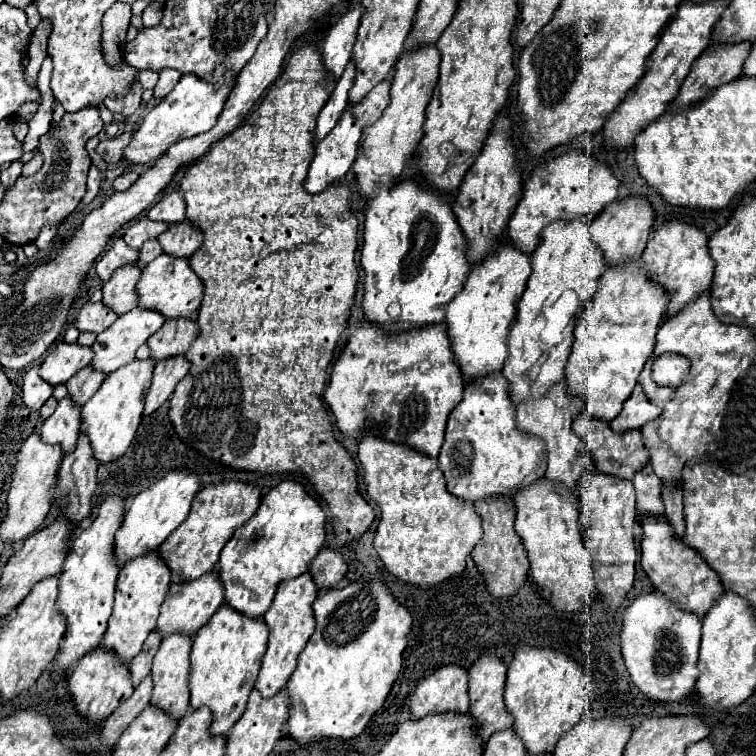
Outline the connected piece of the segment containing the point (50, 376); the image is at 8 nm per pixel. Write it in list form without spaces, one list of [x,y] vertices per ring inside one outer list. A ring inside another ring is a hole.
[[[57,342],[51,348],[51,352],[45,356],[45,360],[41,364],[41,370],[39,370],[39,376],[43,380],[47,380],[49,384],[53,384],[53,386],[55,384],[65,384],[79,368],[83,368],[89,362],[91,362],[91,346],[81,346],[79,342],[73,342],[73,344],[69,344],[69,342]]]

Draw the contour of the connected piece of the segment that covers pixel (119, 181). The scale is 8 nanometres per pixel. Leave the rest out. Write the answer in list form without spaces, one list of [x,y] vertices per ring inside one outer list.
[[[123,172],[121,176],[117,176],[117,178],[113,180],[113,188],[115,188],[115,190],[127,190],[137,178],[139,178],[137,172]]]

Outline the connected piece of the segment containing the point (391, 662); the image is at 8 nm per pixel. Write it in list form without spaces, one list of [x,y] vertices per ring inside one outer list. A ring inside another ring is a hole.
[[[381,580],[351,582],[343,588],[329,588],[321,596],[317,596],[313,612],[317,620],[315,634],[299,654],[297,668],[287,682],[291,708],[285,732],[299,744],[307,744],[319,738],[347,740],[359,736],[365,730],[371,716],[383,706],[393,682],[399,676],[403,650],[407,648],[407,636],[413,622],[409,610],[397,602],[389,584]]]

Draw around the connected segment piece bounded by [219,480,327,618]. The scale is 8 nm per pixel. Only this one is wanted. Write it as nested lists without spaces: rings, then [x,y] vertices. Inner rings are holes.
[[[283,480],[281,484],[277,484],[261,500],[257,514],[247,524],[243,524],[243,528],[235,530],[235,536],[227,542],[227,546],[221,552],[219,576],[221,576],[221,582],[225,584],[225,602],[251,618],[261,618],[269,610],[269,606],[275,598],[277,584],[281,580],[295,578],[295,576],[307,572],[313,558],[325,546],[325,540],[327,540],[325,520],[327,518],[325,518],[321,504],[311,494],[305,492],[303,484],[299,484],[297,480]]]

